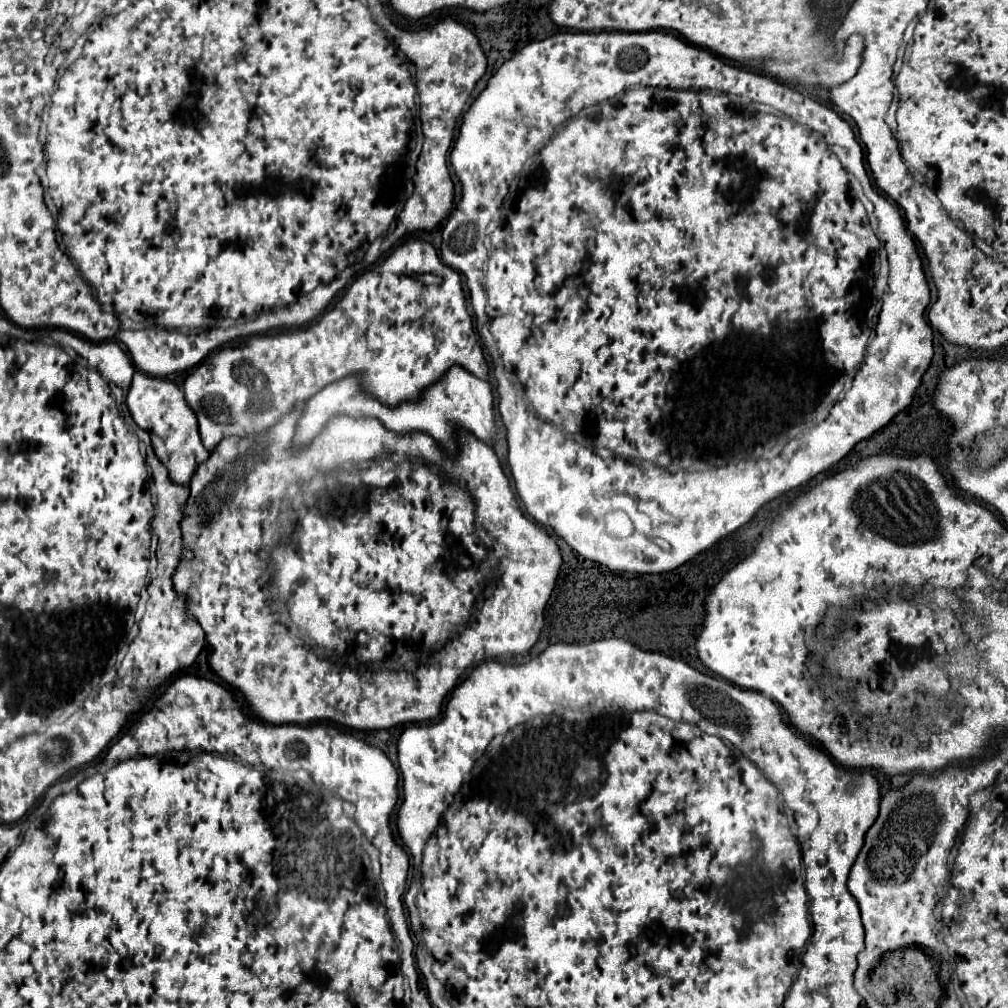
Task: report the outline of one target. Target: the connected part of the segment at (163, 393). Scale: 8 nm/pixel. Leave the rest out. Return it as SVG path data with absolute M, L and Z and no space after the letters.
M137 371L133 377L129 395L127 395L127 407L129 407L135 423L141 429L149 431L153 449L155 449L157 457L169 469L171 479L177 483L189 485L195 467L201 461L205 461L209 457L209 453L201 443L201 437L197 431L197 417L189 409L185 397L183 397L183 391L169 379L151 377L151 375Z

